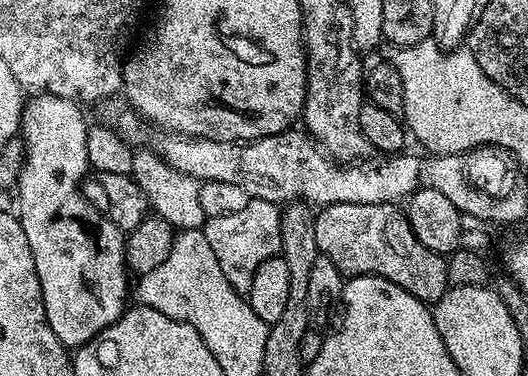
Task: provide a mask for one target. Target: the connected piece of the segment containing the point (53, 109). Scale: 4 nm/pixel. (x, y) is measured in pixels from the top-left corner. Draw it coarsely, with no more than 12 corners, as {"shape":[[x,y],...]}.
{"shape":[[23,104],[16,194],[48,315],[77,351],[121,319],[126,240],[93,213],[88,120]]}

